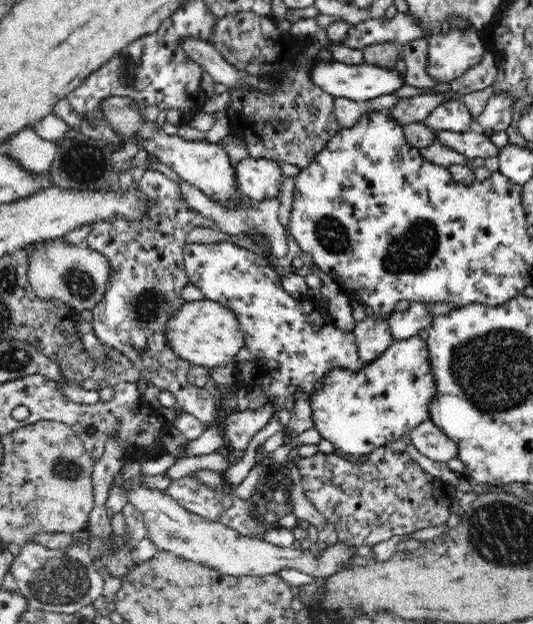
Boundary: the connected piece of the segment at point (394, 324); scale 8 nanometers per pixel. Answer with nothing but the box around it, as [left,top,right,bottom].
[388,303,433,340]

